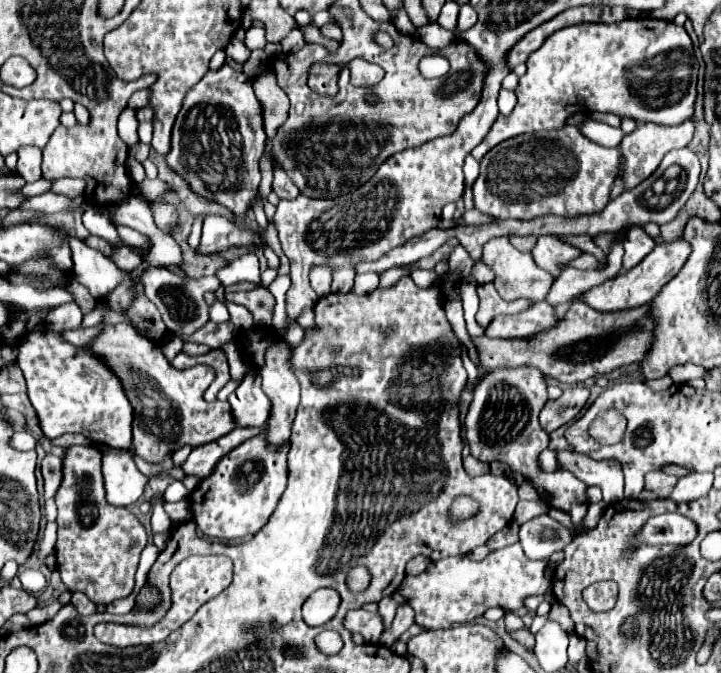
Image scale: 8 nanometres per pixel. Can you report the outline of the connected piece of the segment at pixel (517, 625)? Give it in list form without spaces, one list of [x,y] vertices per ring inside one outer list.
[[[504,610],[505,612],[505,627],[508,633],[517,631],[524,626],[522,619],[512,611]]]

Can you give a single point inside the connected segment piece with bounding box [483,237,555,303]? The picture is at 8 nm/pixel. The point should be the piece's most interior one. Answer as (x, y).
(516, 275)

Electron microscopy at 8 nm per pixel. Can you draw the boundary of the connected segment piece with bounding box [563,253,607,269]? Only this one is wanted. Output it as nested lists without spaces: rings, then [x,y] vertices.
[[[583,253],[583,255],[579,255],[577,259],[565,263],[563,267],[565,267],[565,269],[567,269],[567,267],[575,267],[575,269],[599,269],[599,265],[605,265],[605,267],[607,267],[607,263],[601,263],[601,261],[595,259],[593,255]]]

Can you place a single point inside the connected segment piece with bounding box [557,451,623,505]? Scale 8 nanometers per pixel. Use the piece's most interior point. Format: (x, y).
(607, 475)

